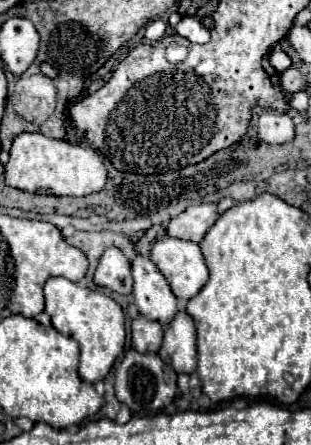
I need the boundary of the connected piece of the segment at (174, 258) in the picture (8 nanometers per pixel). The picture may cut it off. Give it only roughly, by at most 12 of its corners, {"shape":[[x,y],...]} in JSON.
{"shape":[[160,239],[150,259],[180,303],[208,281],[196,243]]}

